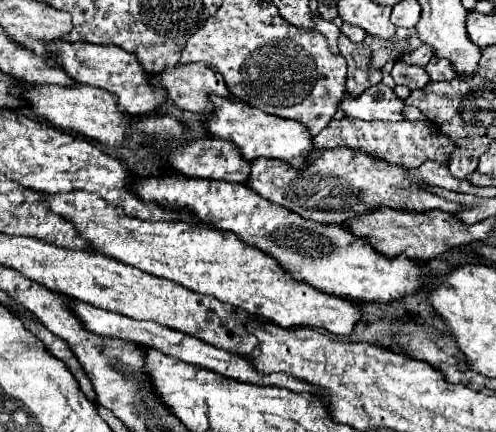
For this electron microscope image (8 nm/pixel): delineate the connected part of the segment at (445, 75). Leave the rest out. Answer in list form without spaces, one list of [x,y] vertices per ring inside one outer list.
[[[434,56],[434,58],[428,62],[426,72],[430,74],[432,80],[452,80],[452,76],[456,76],[456,70],[452,68],[450,60],[440,58],[440,56]]]

